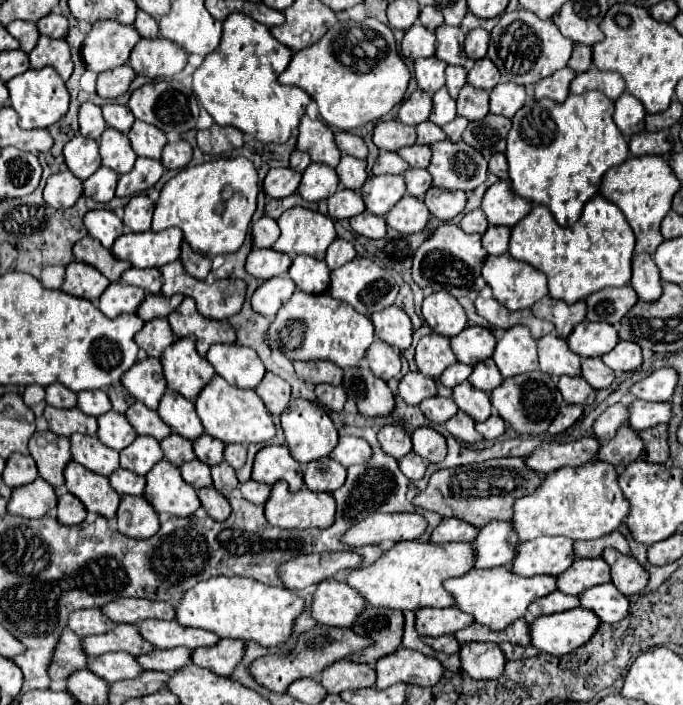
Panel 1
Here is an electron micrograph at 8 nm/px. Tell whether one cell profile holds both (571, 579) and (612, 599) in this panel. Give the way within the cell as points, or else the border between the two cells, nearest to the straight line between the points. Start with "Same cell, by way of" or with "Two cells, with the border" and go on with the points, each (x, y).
Two cells, with the border (578, 596), (582, 592), (585, 592), (585, 589), (589, 589), (589, 587), (596, 587), (597, 585), (602, 585), (611, 582)

